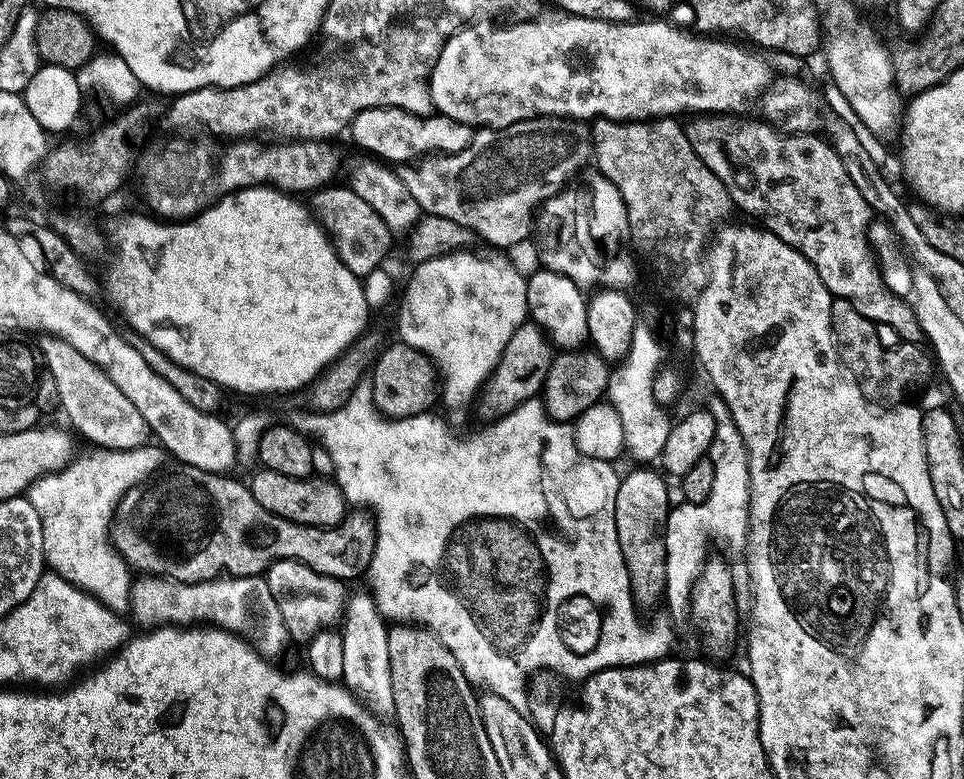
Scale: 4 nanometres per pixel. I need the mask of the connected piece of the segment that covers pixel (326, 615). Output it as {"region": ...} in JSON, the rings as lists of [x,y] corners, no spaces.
{"region":[[[277,560],[269,565],[266,579],[272,593],[280,600],[283,621],[286,622],[289,637],[295,643],[308,643],[320,631],[337,625],[345,613],[348,601],[347,585],[328,575],[318,574],[300,560]]]}

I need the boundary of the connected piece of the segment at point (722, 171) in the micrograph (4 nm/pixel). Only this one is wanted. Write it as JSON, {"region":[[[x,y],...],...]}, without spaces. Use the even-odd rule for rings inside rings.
{"region":[[[704,114],[693,119],[696,121],[692,125],[690,123],[687,125],[688,141],[694,146],[698,158],[702,158],[704,165],[726,186],[728,196],[737,209],[740,207],[746,215],[756,219],[753,221],[759,222],[767,231],[782,238],[782,242],[786,242],[794,250],[802,253],[814,266],[814,270],[818,270],[818,278],[822,278],[822,282],[833,297],[848,300],[854,306],[854,310],[858,310],[860,308],[860,276],[864,276],[864,256],[868,256],[868,252],[864,252],[864,224],[873,227],[874,213],[872,207],[866,202],[866,198],[862,198],[862,194],[858,194],[858,186],[854,186],[854,178],[850,178],[850,174],[846,174],[846,166],[840,155],[836,153],[835,147],[820,134],[795,135],[779,131],[771,124],[761,122],[759,119],[756,119],[757,121],[728,119],[732,118],[724,114]]]}

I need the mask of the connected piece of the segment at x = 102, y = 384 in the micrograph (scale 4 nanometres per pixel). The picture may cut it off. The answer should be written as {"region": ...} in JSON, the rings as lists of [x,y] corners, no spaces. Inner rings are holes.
{"region":[[[44,336],[41,339],[39,351],[42,360],[48,363],[47,375],[58,382],[58,394],[60,395],[60,408],[68,415],[68,420],[85,436],[92,446],[102,448],[141,448],[149,443],[150,429],[142,414],[138,412],[138,406],[110,382],[110,378],[90,358],[82,358],[70,342],[62,342],[56,336]]]}

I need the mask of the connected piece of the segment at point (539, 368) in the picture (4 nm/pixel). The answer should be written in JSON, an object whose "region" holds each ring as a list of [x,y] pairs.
{"region":[[[531,322],[518,326],[518,330],[514,330],[514,338],[506,342],[506,350],[502,350],[500,365],[492,371],[475,397],[477,414],[484,422],[501,420],[506,414],[522,406],[522,402],[539,397],[552,365],[553,355],[554,345],[542,328]]]}

